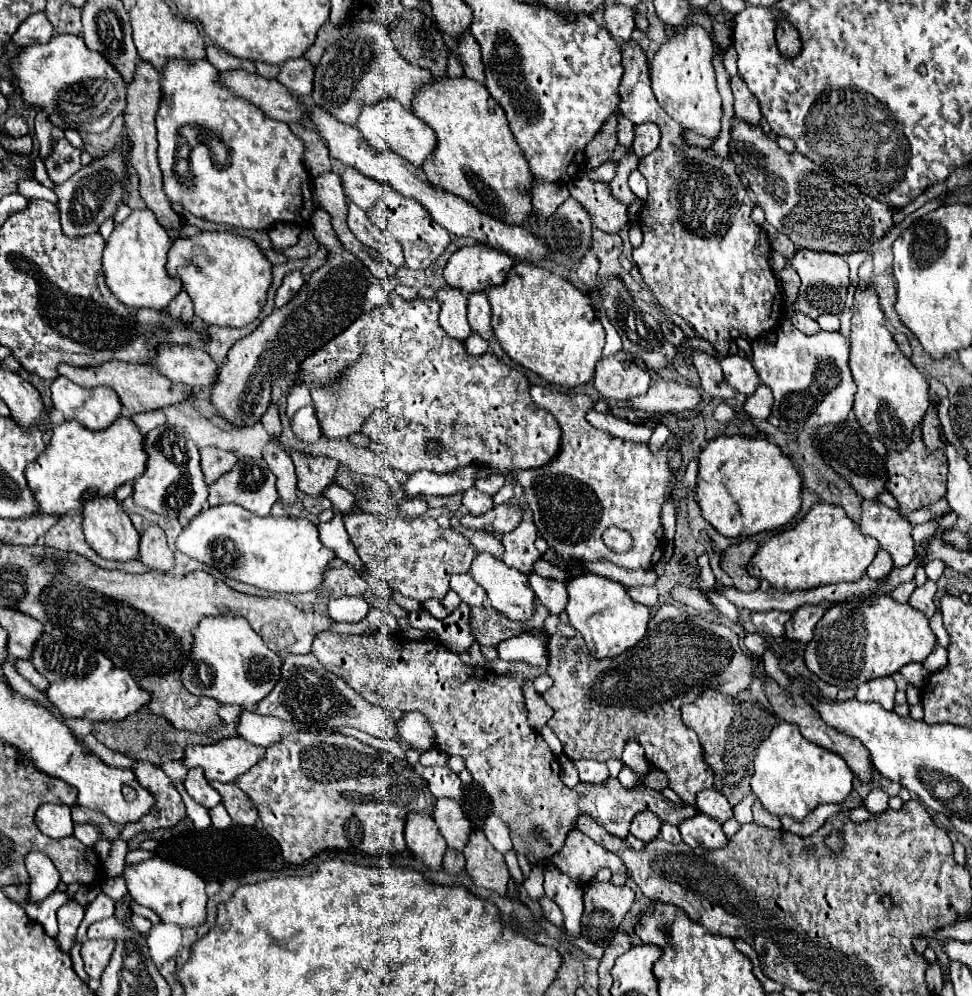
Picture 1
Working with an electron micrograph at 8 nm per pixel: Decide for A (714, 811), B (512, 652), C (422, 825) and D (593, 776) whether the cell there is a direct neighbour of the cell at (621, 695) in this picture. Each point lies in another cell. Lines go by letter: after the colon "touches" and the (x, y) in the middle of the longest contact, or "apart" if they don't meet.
A: touches (699, 791)
B: touches (547, 652)
C: apart
D: touches (588, 759)

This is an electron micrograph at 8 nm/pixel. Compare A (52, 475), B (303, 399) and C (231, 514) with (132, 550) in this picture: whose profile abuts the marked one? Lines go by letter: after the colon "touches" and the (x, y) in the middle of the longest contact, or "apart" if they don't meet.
A: touches (102, 496)
B: apart
C: apart

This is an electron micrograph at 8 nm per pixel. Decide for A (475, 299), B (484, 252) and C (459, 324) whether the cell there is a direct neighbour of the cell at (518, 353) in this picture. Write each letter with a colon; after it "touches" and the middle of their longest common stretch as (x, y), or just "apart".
A: touches (490, 314)
B: touches (503, 281)
C: apart

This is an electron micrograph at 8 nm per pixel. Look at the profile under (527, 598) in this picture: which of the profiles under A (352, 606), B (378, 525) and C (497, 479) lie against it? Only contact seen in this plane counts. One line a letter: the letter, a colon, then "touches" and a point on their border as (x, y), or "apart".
A: apart
B: touches (472, 562)
C: apart

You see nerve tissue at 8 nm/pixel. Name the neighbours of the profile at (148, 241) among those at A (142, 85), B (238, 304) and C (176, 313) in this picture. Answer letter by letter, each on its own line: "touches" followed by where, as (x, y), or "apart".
A: touches (156, 218)
B: touches (165, 266)
C: touches (173, 299)

